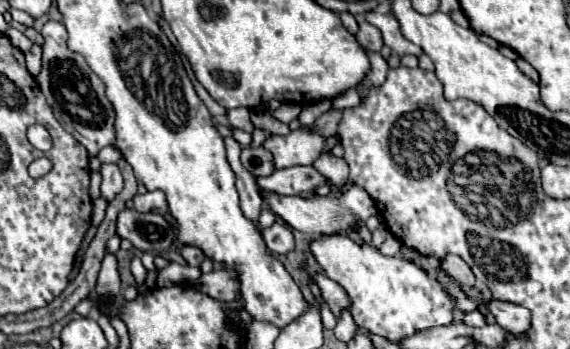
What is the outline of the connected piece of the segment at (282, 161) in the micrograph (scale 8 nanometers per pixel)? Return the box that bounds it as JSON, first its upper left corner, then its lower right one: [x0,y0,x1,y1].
[264,128,324,168]

